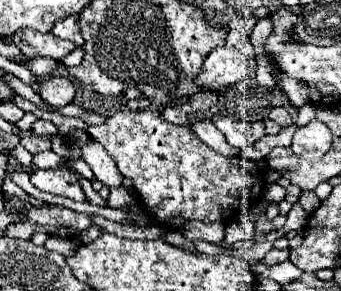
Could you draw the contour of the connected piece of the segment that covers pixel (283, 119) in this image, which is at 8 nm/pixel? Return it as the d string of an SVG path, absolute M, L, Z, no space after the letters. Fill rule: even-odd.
M274 107L274 109L270 111L268 117L270 117L272 121L276 121L280 127L288 127L288 125L292 125L292 117L290 117L288 109L284 109L284 107Z

